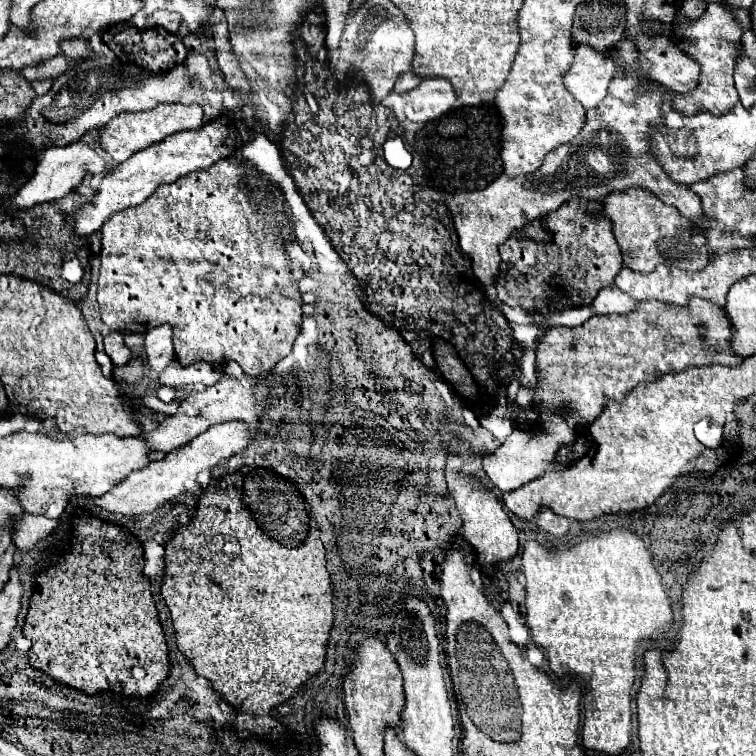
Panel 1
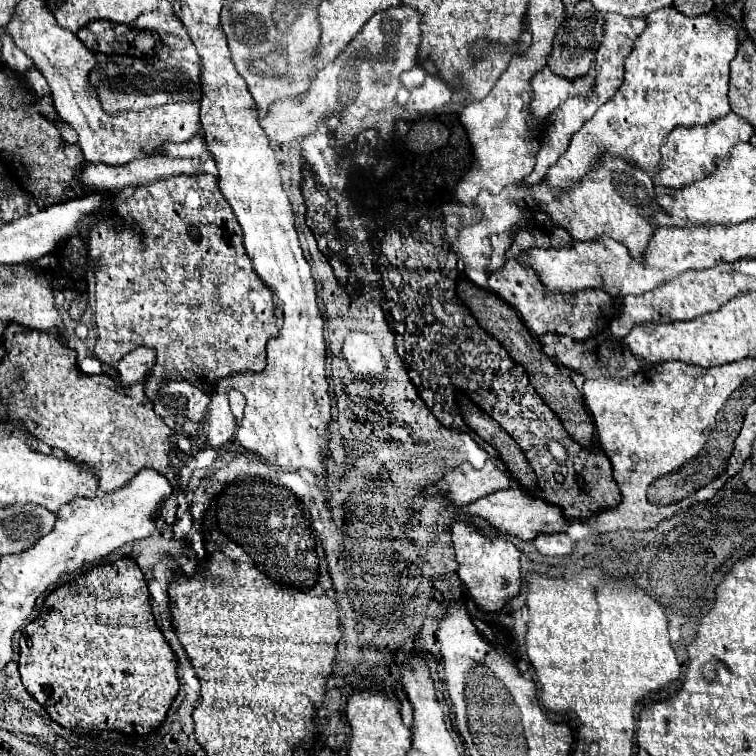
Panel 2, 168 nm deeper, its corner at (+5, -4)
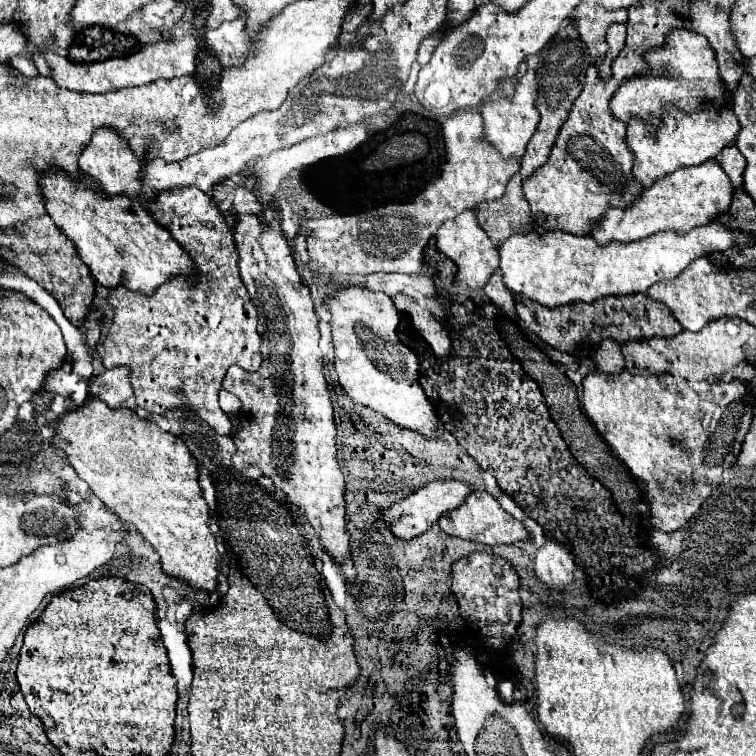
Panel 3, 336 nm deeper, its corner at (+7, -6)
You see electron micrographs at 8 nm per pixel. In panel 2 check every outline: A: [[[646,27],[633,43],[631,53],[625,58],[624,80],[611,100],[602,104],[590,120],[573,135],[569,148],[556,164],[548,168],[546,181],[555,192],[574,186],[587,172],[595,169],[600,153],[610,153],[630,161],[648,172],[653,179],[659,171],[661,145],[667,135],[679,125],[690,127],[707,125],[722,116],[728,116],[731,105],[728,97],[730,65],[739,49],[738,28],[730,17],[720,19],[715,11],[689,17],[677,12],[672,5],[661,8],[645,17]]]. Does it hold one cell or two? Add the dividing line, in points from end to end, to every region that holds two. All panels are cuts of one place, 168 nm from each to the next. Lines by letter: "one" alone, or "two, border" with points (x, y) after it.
A: one

